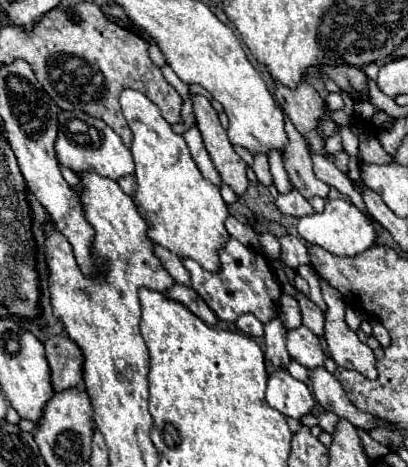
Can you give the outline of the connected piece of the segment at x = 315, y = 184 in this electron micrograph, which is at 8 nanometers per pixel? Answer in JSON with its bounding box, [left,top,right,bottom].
[284,119,330,199]

